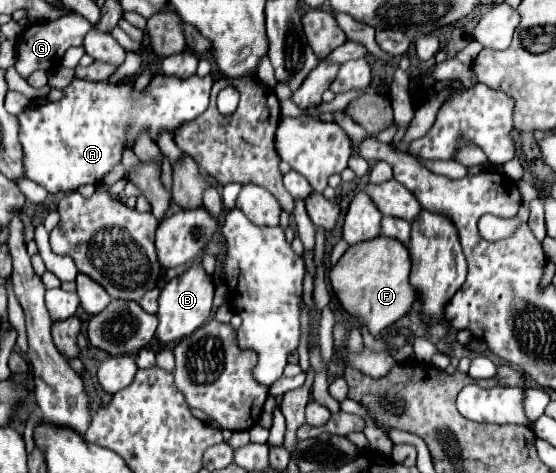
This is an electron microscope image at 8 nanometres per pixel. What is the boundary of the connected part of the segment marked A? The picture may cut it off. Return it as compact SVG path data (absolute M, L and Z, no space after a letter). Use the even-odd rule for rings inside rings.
M156 76L142 92L136 92L130 84L108 84L108 82L86 82L86 80L72 80L70 86L64 88L64 98L58 102L46 102L42 106L28 106L22 110L16 118L20 122L20 144L24 150L22 166L24 176L32 182L40 184L48 192L68 192L76 190L82 184L98 184L104 174L110 172L110 168L120 162L122 158L122 146L126 142L134 142L138 132L142 128L150 130L152 140L156 140L158 130L174 132L180 124L190 122L198 118L208 108L208 96L212 88L212 76L190 76L186 80L168 78L168 76ZM126 128L132 128L132 132L126 136Z

